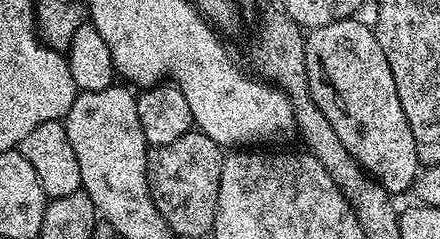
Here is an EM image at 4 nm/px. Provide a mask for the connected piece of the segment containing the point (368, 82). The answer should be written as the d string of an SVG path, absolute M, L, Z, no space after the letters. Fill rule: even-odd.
M359 20L334 21L306 34L303 46L307 86L313 103L317 103L321 115L329 119L329 127L337 131L337 139L345 143L345 151L357 159L360 167L367 170L367 174L378 185L385 187L388 193L398 195L412 188L420 174L421 162L409 119L405 119L405 111L401 111L401 99L397 99L397 83L393 83L393 71L389 71L385 51L381 51L381 43L375 38L374 28L368 22L366 25Z

